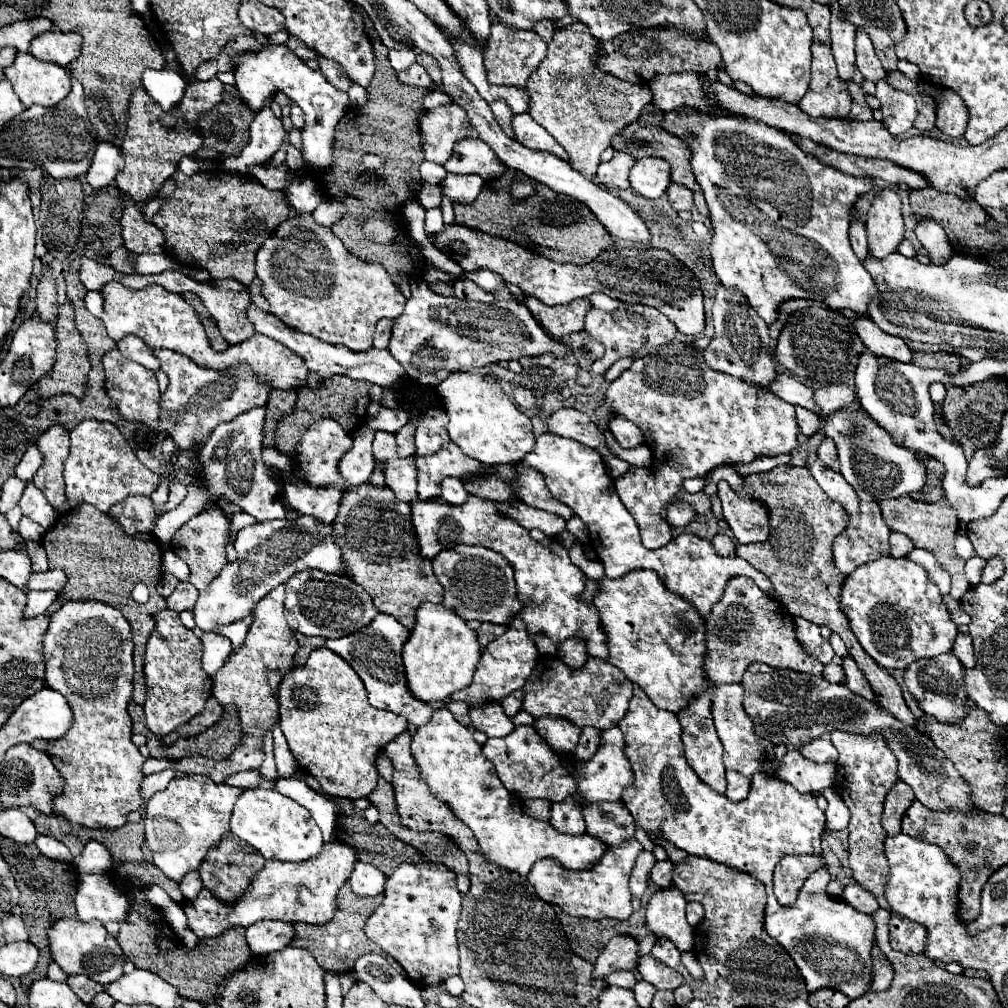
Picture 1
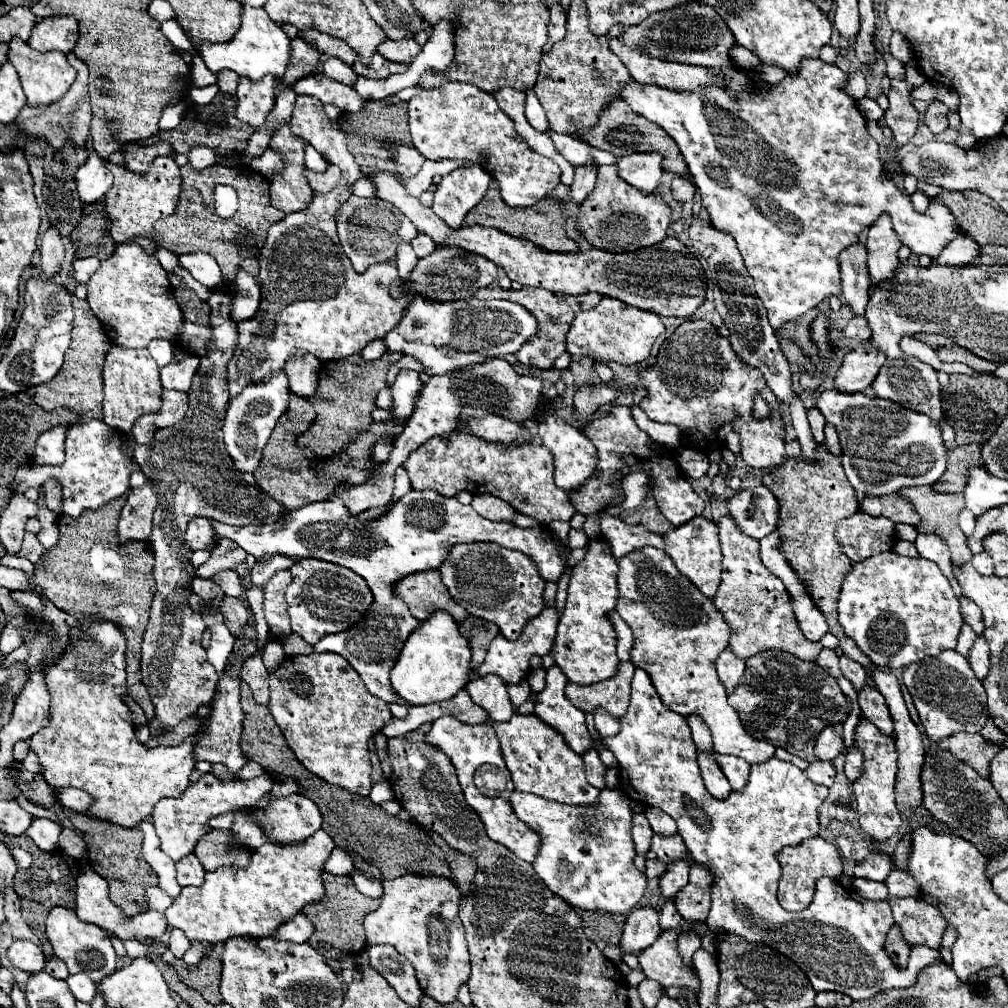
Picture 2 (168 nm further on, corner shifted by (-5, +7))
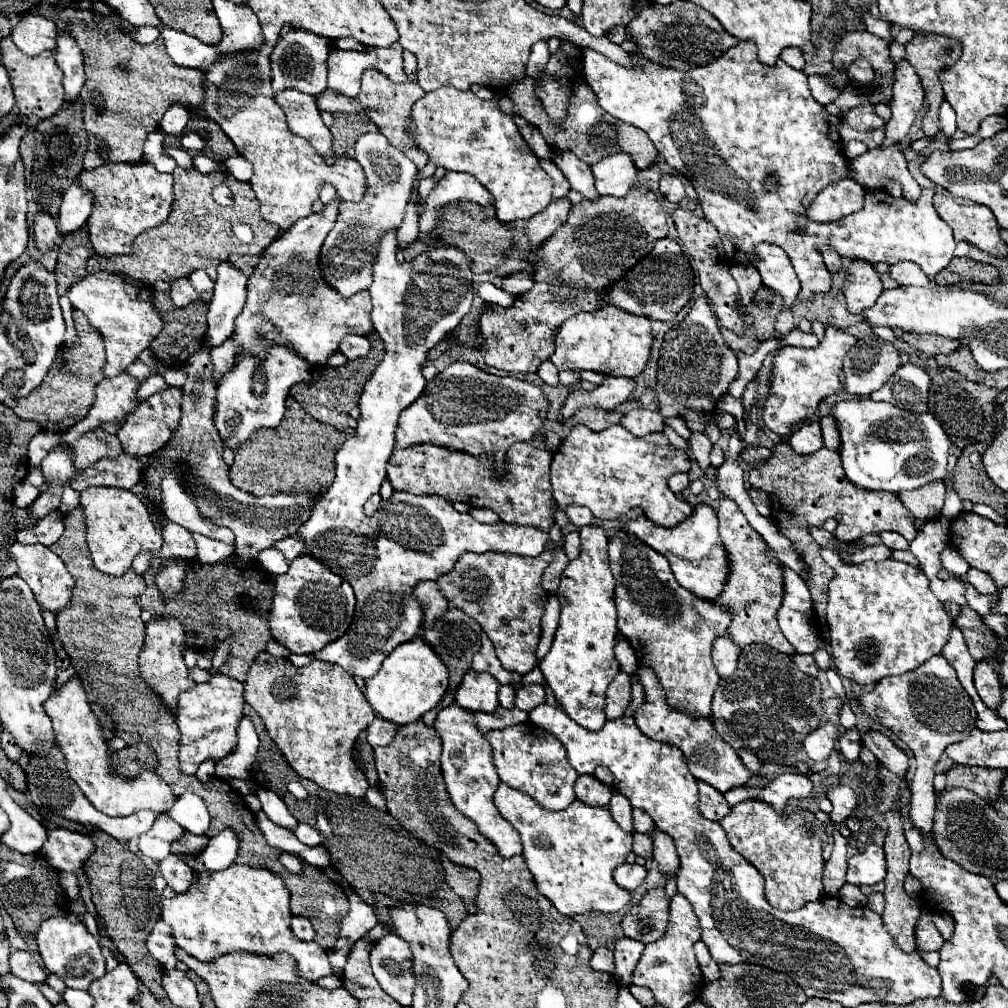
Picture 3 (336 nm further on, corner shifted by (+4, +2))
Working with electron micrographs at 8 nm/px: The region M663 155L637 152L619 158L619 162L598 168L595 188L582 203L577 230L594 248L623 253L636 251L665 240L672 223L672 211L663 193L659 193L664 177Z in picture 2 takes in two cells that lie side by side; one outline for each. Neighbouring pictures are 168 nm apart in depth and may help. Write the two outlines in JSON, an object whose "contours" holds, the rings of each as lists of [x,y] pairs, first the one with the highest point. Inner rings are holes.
{"contours":[[[[637,152],[621,157],[616,163],[619,177],[643,193],[659,193],[664,177],[662,158],[663,155],[656,152]]],[[[616,164],[598,168],[595,188],[582,203],[577,230],[594,248],[623,253],[636,251],[665,240],[672,223],[672,211],[663,193],[646,194],[619,177]]]]}

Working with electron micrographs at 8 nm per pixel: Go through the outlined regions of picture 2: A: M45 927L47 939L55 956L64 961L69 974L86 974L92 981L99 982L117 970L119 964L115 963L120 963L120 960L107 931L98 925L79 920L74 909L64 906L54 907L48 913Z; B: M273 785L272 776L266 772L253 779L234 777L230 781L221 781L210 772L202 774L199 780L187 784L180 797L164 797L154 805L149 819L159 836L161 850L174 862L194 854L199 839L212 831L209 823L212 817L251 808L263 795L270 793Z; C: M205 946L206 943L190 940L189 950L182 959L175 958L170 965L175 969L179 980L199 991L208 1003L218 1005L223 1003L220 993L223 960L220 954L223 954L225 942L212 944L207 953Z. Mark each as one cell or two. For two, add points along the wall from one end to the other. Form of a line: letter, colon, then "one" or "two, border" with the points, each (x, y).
A: one
B: one
C: two, border (205, 952), (195, 964), (186, 964), (182, 959)

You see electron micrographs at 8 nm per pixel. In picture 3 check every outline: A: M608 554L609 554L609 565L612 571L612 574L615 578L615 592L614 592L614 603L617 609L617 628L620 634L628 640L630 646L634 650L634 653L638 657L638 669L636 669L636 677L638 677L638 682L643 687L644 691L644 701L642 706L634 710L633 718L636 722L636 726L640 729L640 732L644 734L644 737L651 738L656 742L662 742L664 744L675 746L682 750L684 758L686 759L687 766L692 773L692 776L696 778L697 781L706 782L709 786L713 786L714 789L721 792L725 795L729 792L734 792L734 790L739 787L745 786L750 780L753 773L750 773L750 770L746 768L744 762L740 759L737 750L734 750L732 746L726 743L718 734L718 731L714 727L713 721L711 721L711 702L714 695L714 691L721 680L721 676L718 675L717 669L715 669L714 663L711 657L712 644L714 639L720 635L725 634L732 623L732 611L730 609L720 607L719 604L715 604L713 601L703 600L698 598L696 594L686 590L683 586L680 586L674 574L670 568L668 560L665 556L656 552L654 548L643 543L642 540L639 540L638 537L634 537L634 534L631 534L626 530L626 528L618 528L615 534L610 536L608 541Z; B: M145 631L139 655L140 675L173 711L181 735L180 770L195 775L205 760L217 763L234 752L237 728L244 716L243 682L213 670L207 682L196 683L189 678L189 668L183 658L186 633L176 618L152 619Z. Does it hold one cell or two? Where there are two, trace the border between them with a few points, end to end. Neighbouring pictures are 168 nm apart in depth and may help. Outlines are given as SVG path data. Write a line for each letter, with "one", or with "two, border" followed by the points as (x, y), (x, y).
A: two, border (639, 667), (648, 666), (654, 672), (670, 706), (691, 715), (704, 716), (710, 719)
B: two, border (197, 683), (184, 690), (177, 697), (175, 708), (172, 710)

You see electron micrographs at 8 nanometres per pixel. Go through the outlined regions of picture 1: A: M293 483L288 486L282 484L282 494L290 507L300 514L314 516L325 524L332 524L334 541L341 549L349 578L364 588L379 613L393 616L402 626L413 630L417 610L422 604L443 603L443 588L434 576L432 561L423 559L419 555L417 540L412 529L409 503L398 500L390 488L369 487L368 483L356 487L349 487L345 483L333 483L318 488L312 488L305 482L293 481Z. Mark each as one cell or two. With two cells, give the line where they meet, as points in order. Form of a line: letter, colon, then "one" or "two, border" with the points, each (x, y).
A: two, border (349, 487), (341, 497), (337, 515), (332, 523)

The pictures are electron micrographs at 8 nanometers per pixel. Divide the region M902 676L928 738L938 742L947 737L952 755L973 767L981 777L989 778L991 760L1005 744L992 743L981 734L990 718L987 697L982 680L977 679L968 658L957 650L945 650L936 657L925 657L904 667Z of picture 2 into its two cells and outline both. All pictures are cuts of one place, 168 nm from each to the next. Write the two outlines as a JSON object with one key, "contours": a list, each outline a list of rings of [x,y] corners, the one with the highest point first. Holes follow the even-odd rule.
{"contours":[[[[945,650],[936,657],[912,663],[904,667],[902,676],[931,741],[938,742],[956,732],[979,733],[990,718],[982,680],[977,679],[968,658],[957,650]]],[[[956,732],[948,739],[948,750],[951,754],[973,767],[984,778],[989,778],[991,760],[1005,746],[1005,744],[990,742],[981,732]]]]}

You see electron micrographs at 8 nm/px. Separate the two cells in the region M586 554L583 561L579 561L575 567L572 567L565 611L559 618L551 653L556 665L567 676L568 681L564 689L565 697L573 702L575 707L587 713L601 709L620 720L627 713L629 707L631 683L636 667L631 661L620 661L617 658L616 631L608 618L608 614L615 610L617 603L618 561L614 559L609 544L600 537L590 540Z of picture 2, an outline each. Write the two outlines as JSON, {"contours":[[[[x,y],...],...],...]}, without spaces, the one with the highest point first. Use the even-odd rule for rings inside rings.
{"contours":[[[[600,537],[590,540],[586,554],[583,561],[579,561],[575,567],[572,567],[565,611],[559,618],[551,652],[556,665],[560,667],[567,679],[579,685],[598,683],[605,678],[612,677],[620,663],[616,654],[616,631],[608,618],[608,614],[615,610],[617,603],[618,561],[614,559],[609,544]]],[[[620,661],[615,674],[598,683],[579,685],[568,680],[565,697],[581,711],[593,713],[601,709],[620,720],[629,707],[634,671],[636,667],[631,661]]]]}

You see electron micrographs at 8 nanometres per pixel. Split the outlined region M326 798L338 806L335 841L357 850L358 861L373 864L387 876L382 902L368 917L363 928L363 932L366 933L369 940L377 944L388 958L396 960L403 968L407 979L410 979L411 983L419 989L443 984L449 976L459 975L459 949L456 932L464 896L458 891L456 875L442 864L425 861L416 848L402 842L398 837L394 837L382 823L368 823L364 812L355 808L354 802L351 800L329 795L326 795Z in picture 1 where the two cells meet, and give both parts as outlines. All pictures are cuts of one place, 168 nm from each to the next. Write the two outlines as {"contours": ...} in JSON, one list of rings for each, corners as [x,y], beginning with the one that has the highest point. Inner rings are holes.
{"contours":[[[[326,795],[326,798],[332,800],[337,808],[337,820],[335,824],[335,841],[350,846],[357,850],[356,857],[358,861],[373,864],[380,872],[390,877],[395,868],[398,868],[403,863],[419,864],[425,861],[422,854],[416,848],[402,842],[398,837],[394,837],[390,831],[383,826],[382,823],[370,824],[364,812],[355,808],[354,802],[346,798],[337,798]]],[[[429,861],[419,862],[419,864],[400,864],[392,875],[387,877],[382,902],[366,920],[363,932],[366,933],[369,940],[383,950],[388,958],[400,964],[403,973],[415,987],[424,989],[443,984],[449,976],[459,975],[459,949],[456,932],[463,897],[458,891],[456,875],[442,864],[434,864]]]]}

